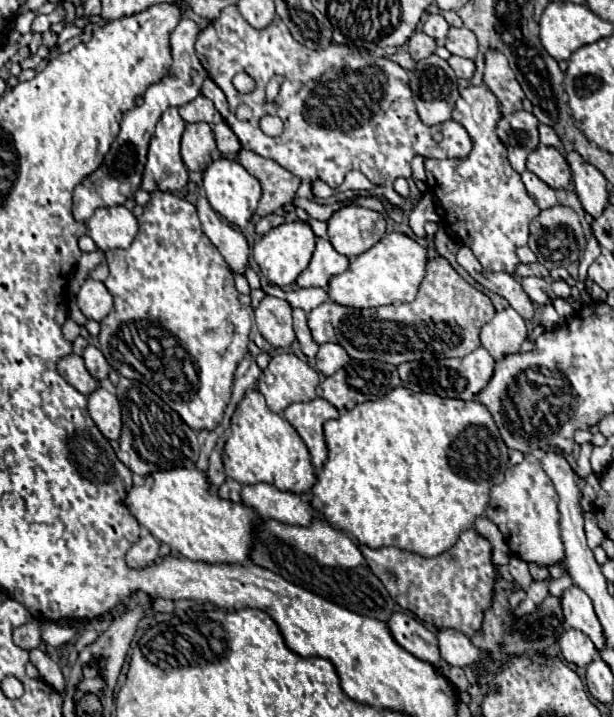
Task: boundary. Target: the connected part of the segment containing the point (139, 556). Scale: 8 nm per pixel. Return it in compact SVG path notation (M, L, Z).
M143 531L139 541L127 551L125 563L131 569L143 569L155 561L157 551L159 551L159 541L149 531Z

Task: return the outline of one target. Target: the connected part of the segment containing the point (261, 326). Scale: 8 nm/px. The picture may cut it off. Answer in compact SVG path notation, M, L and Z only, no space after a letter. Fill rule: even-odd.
M265 297L255 309L255 325L265 341L273 347L291 347L295 341L295 331L291 323L291 305L285 299Z

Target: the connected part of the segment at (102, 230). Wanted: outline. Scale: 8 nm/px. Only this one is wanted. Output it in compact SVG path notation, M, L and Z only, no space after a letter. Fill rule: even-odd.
M123 205L101 207L87 223L87 233L101 251L127 249L137 233L135 215Z

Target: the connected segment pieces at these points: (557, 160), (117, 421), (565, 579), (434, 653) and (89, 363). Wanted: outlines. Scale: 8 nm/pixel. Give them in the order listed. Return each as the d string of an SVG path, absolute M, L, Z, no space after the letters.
M539 145L527 157L527 169L535 173L541 181L545 181L553 189L567 189L571 183L571 169L567 159L559 149Z
M103 387L95 389L87 395L87 409L91 419L107 439L115 441L121 437L121 409L113 393Z
M567 571L557 578L552 579L549 583L549 592L551 595L556 597L561 597L566 589L568 589L573 584L572 579Z
M397 611L389 617L387 627L393 639L397 641L397 645L401 645L417 659L437 665L437 661L441 659L439 647L437 647L437 635L431 629L427 629L419 619L415 619L409 613Z
M87 345L87 349L83 351L83 361L85 361L87 371L89 371L97 381L105 381L105 379L107 379L109 365L107 365L103 353L101 353L97 347Z

